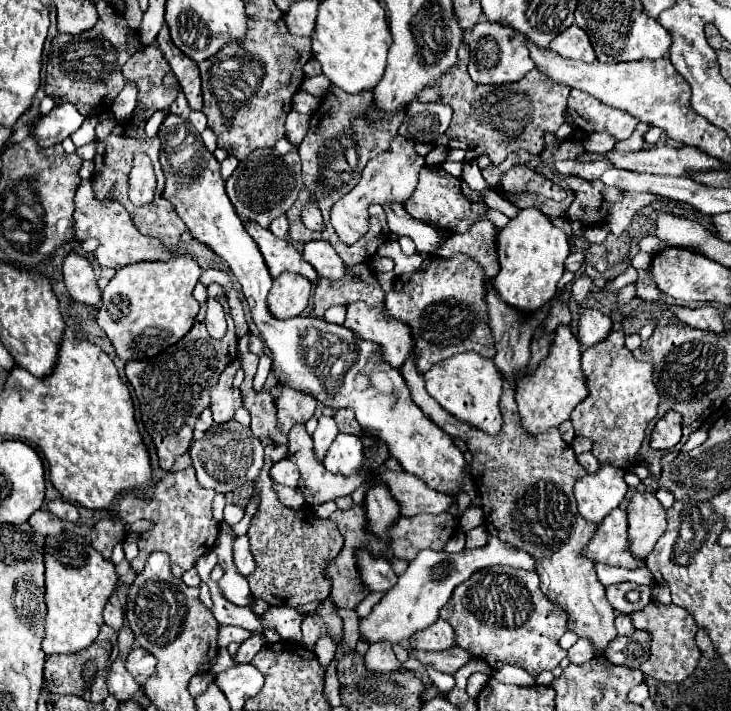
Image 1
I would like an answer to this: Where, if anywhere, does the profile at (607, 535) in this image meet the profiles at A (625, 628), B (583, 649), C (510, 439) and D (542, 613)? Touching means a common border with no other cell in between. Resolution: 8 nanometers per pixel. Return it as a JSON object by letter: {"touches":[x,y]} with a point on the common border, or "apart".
{"A":"apart","B":"apart","C":{"touches":[588,544]},"D":"apart"}

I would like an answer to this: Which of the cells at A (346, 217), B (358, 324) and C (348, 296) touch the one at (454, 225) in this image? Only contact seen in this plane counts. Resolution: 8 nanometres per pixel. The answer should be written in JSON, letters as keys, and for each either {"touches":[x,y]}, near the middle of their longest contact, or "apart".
{"A":{"touches":[416,186]},"B":"apart","C":"apart"}

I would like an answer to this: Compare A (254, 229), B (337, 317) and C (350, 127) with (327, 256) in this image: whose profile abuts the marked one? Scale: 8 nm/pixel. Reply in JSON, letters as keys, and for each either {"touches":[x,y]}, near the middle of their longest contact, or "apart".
{"A":{"touches":[310,265]},"B":"apart","C":{"touches":[332,247]}}

